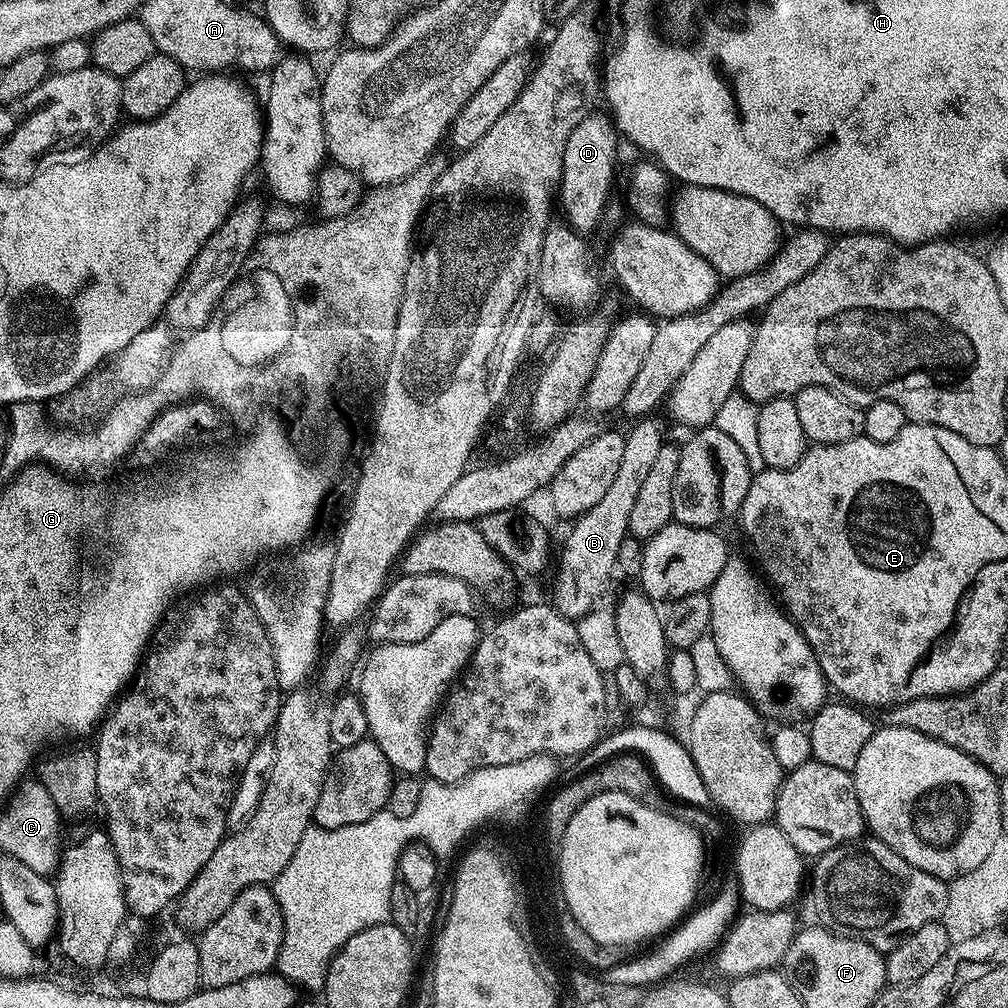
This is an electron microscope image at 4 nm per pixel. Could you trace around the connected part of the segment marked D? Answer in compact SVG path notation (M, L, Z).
M590 114L570 130L564 147L564 168L560 172L558 202L564 207L568 224L580 234L587 234L604 210L608 191L612 188L612 171L616 168L618 129L611 115Z

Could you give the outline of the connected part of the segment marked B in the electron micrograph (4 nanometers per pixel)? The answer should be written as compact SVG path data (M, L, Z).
M644 418L633 424L636 425L624 436L622 463L618 465L618 474L614 474L614 482L610 482L605 496L590 506L590 510L575 517L573 524L576 525L569 530L568 537L564 540L564 549L560 552L560 569L556 572L556 585L552 588L550 604L561 616L573 622L593 611L595 604L592 603L599 598L608 579L614 576L619 546L628 531L634 498L638 496L638 490L642 488L650 466L654 466L654 461L658 458L662 437L655 422L652 418Z

